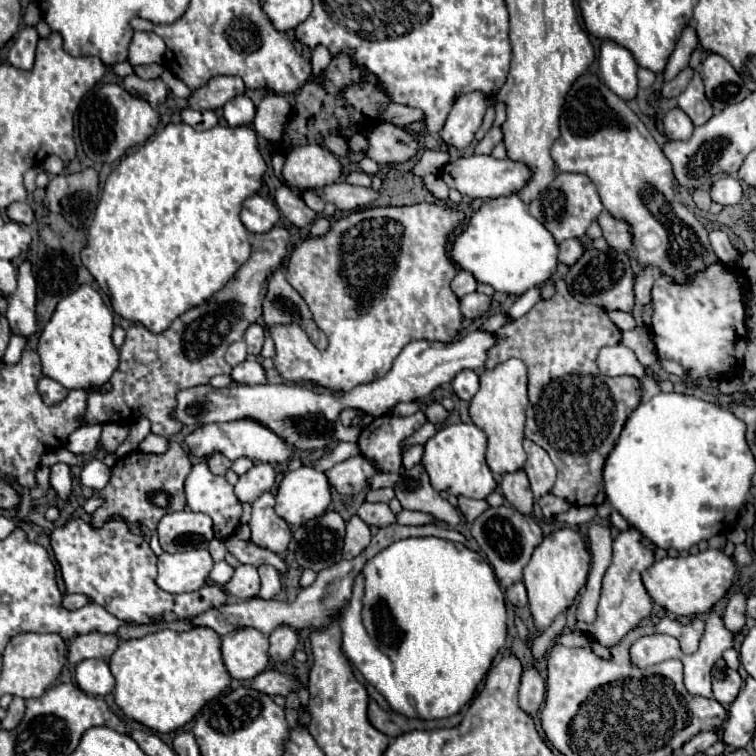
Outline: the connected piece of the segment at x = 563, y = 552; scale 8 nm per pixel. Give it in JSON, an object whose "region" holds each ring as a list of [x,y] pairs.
{"region":[[[559,528],[551,532],[535,548],[529,564],[523,568],[523,584],[529,594],[529,608],[531,608],[533,624],[539,632],[545,632],[559,614],[563,614],[575,604],[579,592],[583,590],[587,582],[589,564],[591,564],[591,556],[585,548],[585,542],[579,536],[579,532],[571,528]]]}

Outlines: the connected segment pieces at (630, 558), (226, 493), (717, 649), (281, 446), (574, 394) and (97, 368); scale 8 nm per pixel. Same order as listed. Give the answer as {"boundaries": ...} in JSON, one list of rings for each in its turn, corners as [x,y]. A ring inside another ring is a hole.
{"boundaries":[[[[631,528],[627,532],[621,532],[613,542],[613,562],[607,568],[603,576],[603,590],[597,604],[597,618],[591,626],[583,626],[583,630],[593,636],[601,646],[613,648],[617,646],[627,632],[637,628],[643,618],[651,616],[653,600],[647,596],[647,590],[641,582],[641,570],[649,568],[653,564],[653,552],[649,552],[641,542],[641,534]]],[[[201,460],[191,468],[191,472],[185,478],[185,494],[187,494],[187,506],[193,512],[203,512],[203,514],[211,516],[215,538],[227,540],[227,538],[231,538],[235,534],[235,530],[239,526],[239,518],[241,518],[241,502],[235,496],[233,486],[227,482],[225,476],[211,474],[207,464]]],[[[711,610],[705,620],[705,632],[699,650],[693,656],[685,656],[685,686],[691,694],[713,696],[711,694],[711,668],[721,658],[727,648],[735,646],[735,634],[725,628],[723,618]]],[[[237,420],[233,424],[205,424],[201,428],[197,428],[195,432],[191,432],[185,438],[189,450],[199,456],[199,458],[207,458],[215,452],[227,456],[231,462],[235,458],[251,458],[251,460],[259,460],[259,462],[269,462],[269,464],[277,464],[277,462],[285,462],[291,454],[293,448],[285,442],[279,440],[279,436],[275,436],[273,432],[267,432],[267,428],[263,428],[261,424],[255,424],[253,420]],[[251,444],[251,448],[249,448]]],[[[563,280],[555,282],[557,294],[551,300],[537,302],[525,316],[519,320],[507,322],[501,326],[495,336],[495,346],[489,348],[483,370],[493,370],[497,364],[519,358],[527,366],[527,386],[529,386],[529,406],[527,406],[527,426],[525,438],[539,444],[551,456],[557,466],[557,482],[551,492],[559,498],[565,498],[573,506],[601,504],[605,500],[603,492],[603,464],[609,452],[613,450],[625,420],[641,402],[641,382],[633,376],[609,378],[597,370],[595,356],[599,348],[607,344],[619,344],[621,330],[609,320],[603,308],[587,306],[577,302],[569,292]]],[[[89,284],[79,286],[73,294],[65,296],[51,320],[45,324],[37,352],[41,356],[43,374],[57,380],[65,388],[97,390],[109,382],[113,372],[119,366],[119,350],[111,340],[113,332],[113,314],[105,306],[101,294]]]]}

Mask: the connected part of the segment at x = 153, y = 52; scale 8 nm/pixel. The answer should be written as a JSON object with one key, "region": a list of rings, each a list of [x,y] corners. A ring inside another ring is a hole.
{"region":[[[135,32],[129,44],[129,64],[161,64],[165,42],[155,32]]]}

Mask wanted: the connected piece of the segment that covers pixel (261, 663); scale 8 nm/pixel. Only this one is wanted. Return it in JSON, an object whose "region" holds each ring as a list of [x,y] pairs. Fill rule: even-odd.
{"region":[[[241,628],[221,636],[221,656],[231,678],[249,680],[269,664],[269,640],[255,628]]]}

